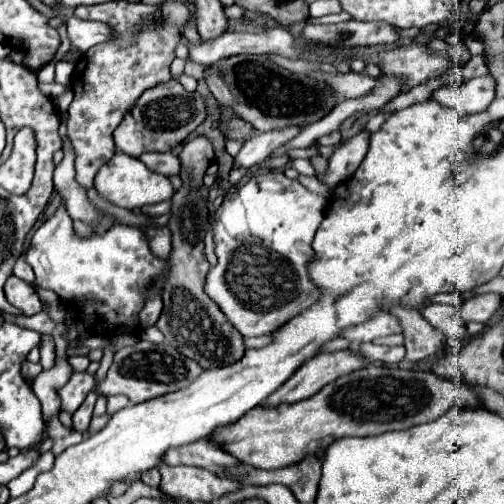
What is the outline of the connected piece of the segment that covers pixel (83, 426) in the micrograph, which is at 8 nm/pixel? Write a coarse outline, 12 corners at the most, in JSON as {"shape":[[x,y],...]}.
{"shape":[[90,392],[72,414],[72,430],[88,430],[96,398]]}

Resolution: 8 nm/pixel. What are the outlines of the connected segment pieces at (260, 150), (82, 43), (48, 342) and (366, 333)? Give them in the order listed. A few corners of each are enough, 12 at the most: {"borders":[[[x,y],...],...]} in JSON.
{"borders":[[[304,126],[260,132],[244,142],[234,162],[242,168],[266,160]],[[76,20],[68,24],[70,48],[86,52],[110,38],[106,24]],[[42,336],[40,366],[54,366],[54,342]],[[374,312],[368,322],[344,328],[354,344],[398,334],[394,316]]]}

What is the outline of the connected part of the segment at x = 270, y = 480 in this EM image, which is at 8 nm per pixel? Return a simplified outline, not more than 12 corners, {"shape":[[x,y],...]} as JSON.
{"shape":[[310,454],[280,470],[250,470],[240,482],[282,484],[298,502],[314,502],[322,460]]}

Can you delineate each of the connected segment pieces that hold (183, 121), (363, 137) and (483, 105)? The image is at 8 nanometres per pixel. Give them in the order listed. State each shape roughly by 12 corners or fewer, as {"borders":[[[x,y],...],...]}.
{"borders":[[[148,88],[114,130],[116,150],[170,152],[206,118],[198,92]],[[368,132],[334,150],[324,184],[338,186],[356,172],[368,150]],[[490,74],[464,82],[468,114],[484,112],[496,98]]]}

